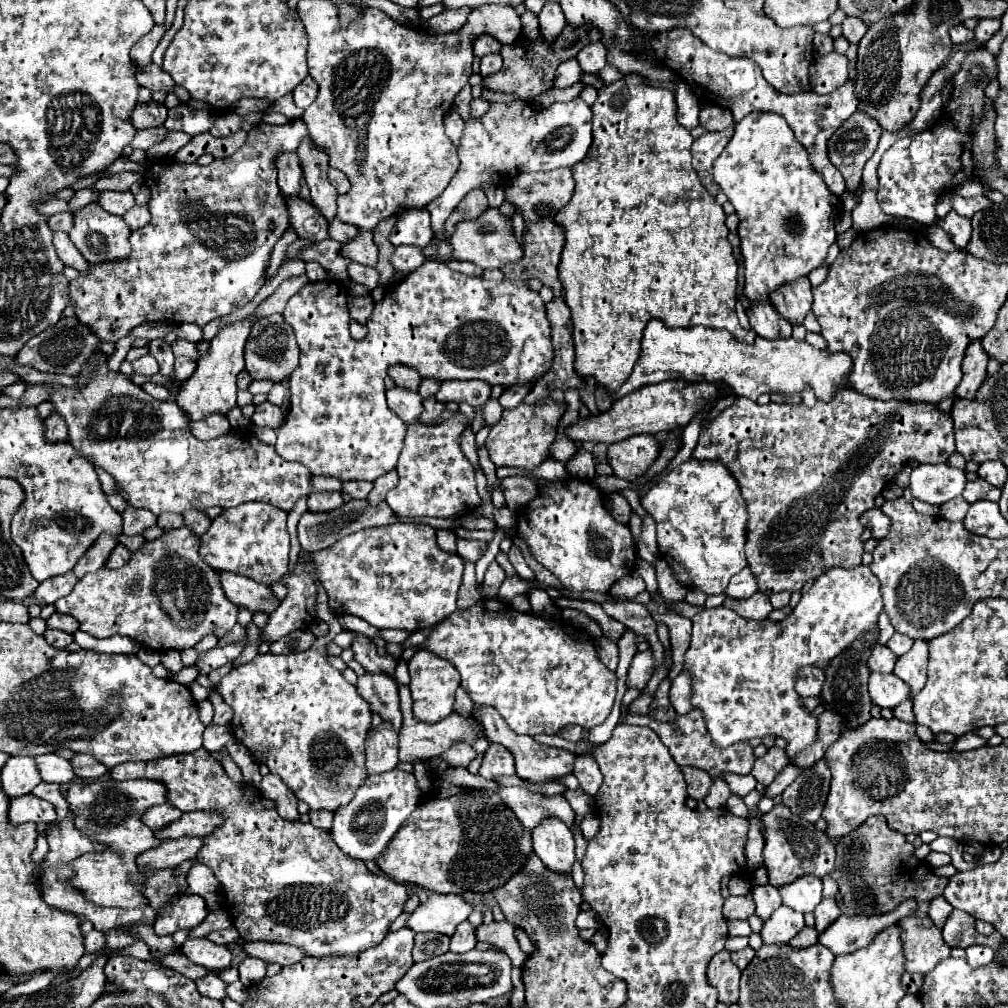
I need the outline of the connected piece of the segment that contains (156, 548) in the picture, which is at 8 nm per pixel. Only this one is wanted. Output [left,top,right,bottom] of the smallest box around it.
[56,526,238,652]

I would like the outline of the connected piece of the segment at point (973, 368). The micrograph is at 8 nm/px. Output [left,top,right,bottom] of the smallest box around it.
[954,340,988,398]

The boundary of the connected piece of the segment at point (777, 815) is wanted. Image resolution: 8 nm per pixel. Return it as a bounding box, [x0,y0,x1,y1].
[762,804,834,886]

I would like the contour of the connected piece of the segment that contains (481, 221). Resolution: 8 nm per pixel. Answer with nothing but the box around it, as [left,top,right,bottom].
[450,208,522,270]

